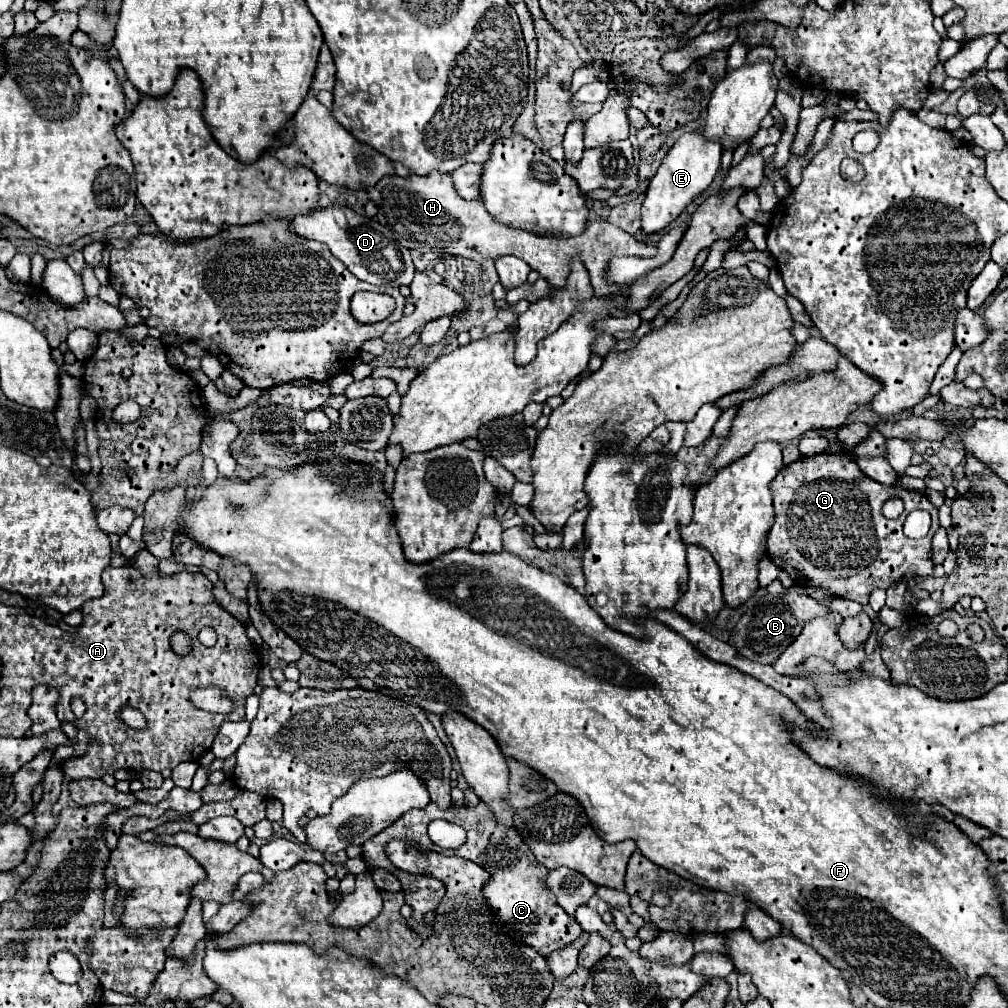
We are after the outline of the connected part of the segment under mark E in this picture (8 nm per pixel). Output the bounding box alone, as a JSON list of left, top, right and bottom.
[641,133,721,235]

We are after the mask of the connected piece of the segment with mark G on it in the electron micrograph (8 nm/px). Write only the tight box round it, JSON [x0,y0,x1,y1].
[767,453,939,605]

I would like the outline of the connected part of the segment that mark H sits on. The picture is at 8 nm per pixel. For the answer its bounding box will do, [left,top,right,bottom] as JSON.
[367,171,657,297]

